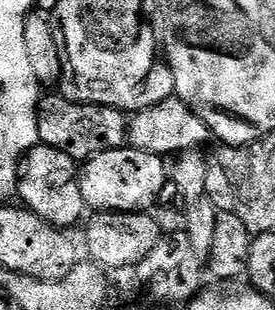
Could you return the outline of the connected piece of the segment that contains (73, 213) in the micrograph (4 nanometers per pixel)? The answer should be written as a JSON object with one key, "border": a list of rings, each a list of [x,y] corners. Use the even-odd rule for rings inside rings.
{"border":[[[37,145],[24,156],[20,164],[18,199],[29,211],[61,229],[72,229],[80,218],[85,218],[86,204],[80,188],[80,171],[75,159],[66,157],[53,147]]]}

